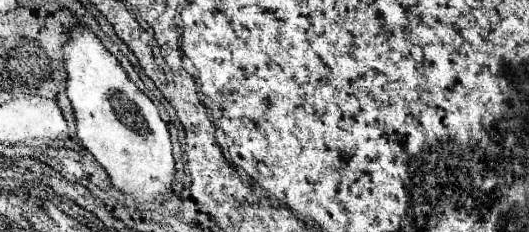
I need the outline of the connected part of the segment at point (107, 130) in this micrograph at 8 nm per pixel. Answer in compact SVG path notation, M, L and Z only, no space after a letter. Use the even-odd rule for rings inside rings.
M80 20L64 44L64 66L68 72L66 94L76 116L78 138L96 162L108 172L112 184L140 202L162 198L174 182L174 158L170 134L160 120L152 100L136 88L122 64L106 50L100 38Z

